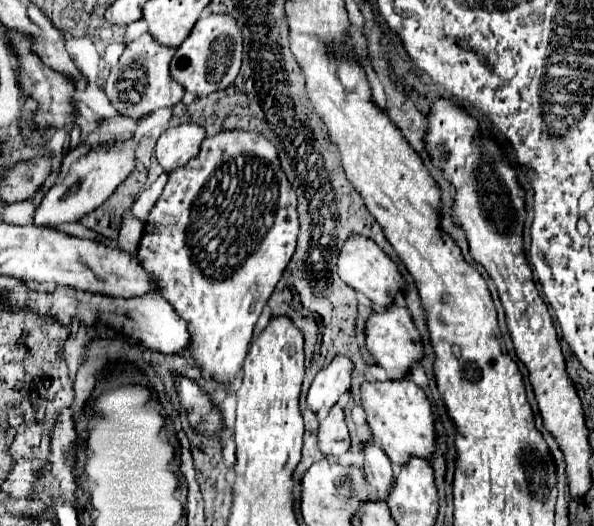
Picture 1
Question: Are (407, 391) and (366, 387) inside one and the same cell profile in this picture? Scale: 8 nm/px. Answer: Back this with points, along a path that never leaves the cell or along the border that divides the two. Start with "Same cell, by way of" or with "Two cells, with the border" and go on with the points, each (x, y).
Same cell, by way of (408, 384), (386, 400)

